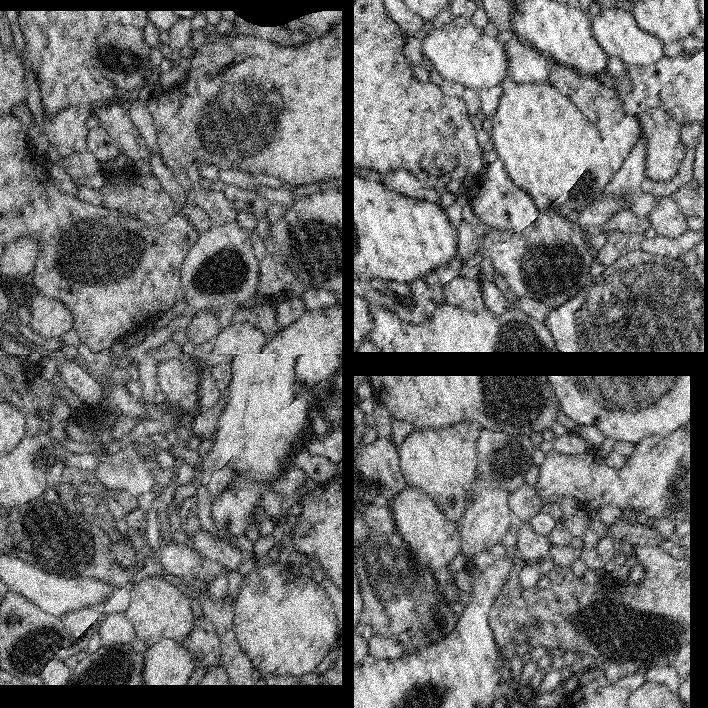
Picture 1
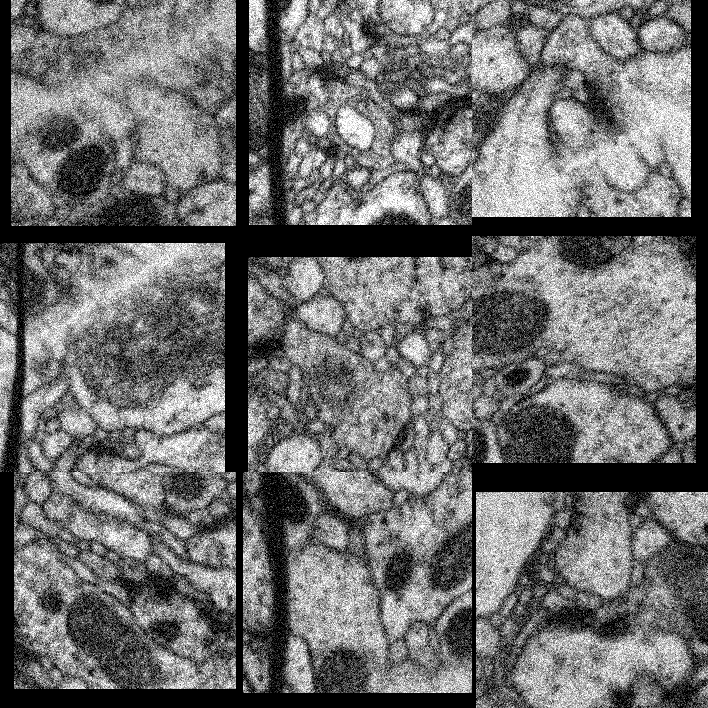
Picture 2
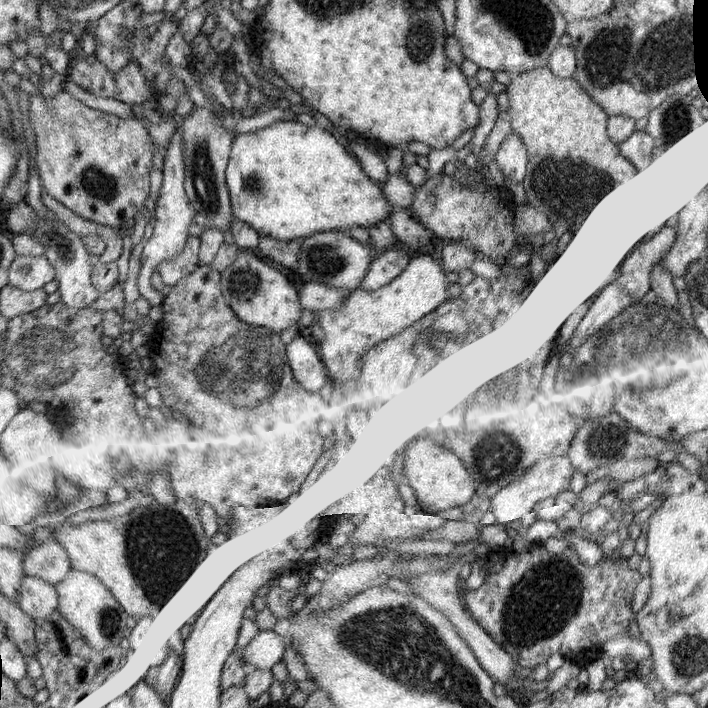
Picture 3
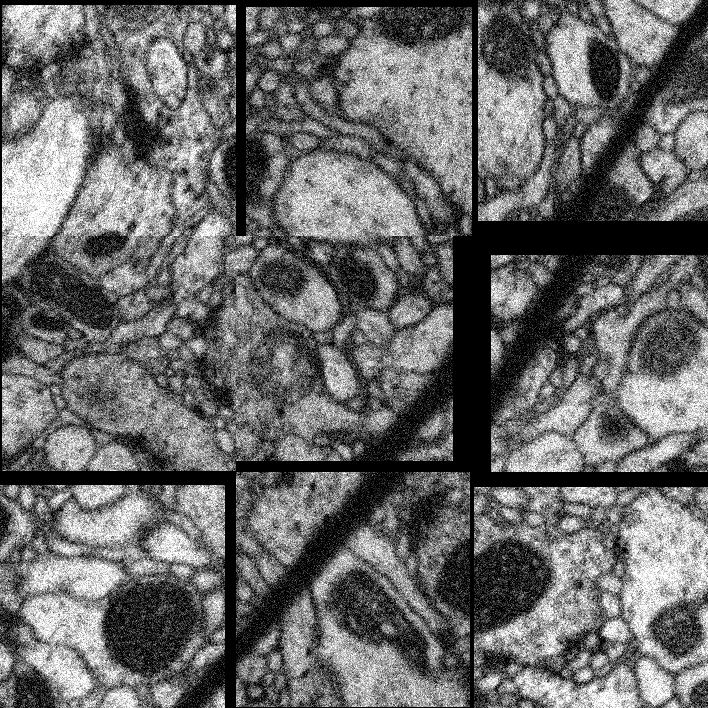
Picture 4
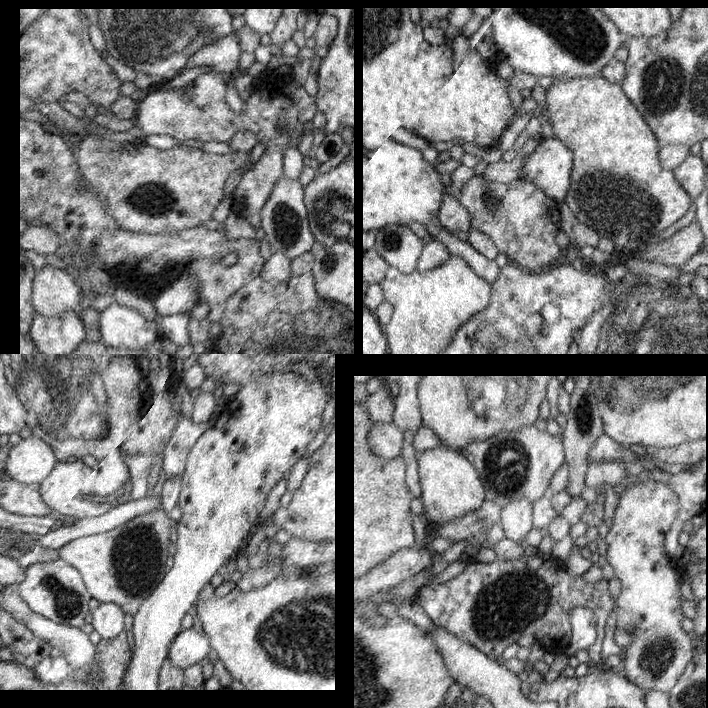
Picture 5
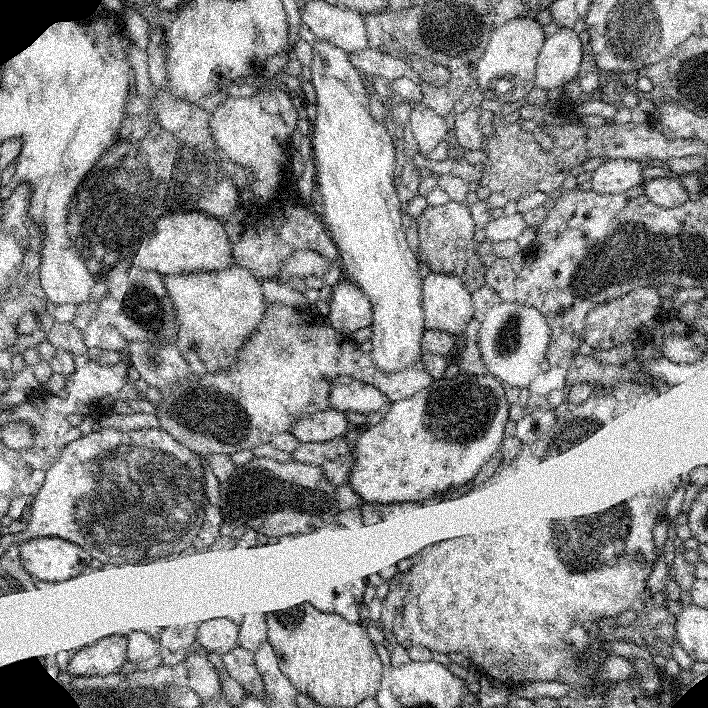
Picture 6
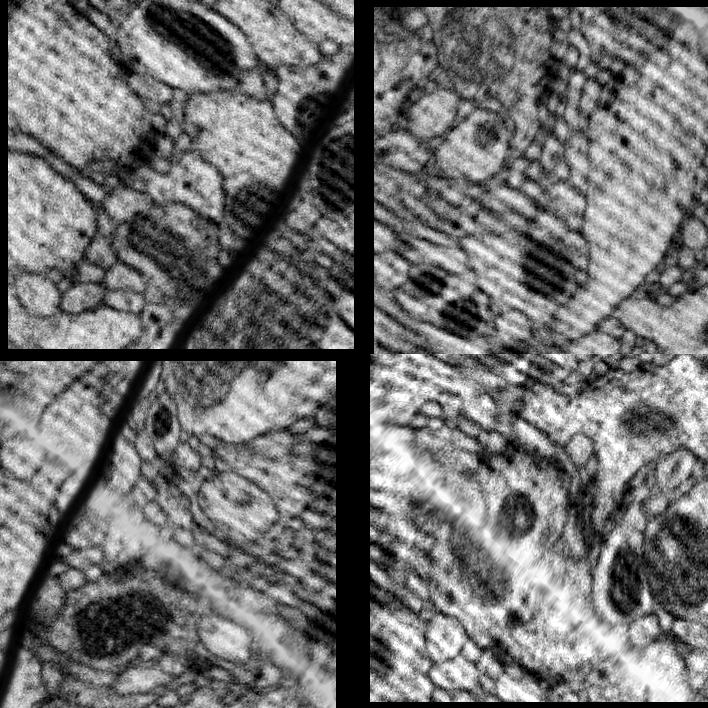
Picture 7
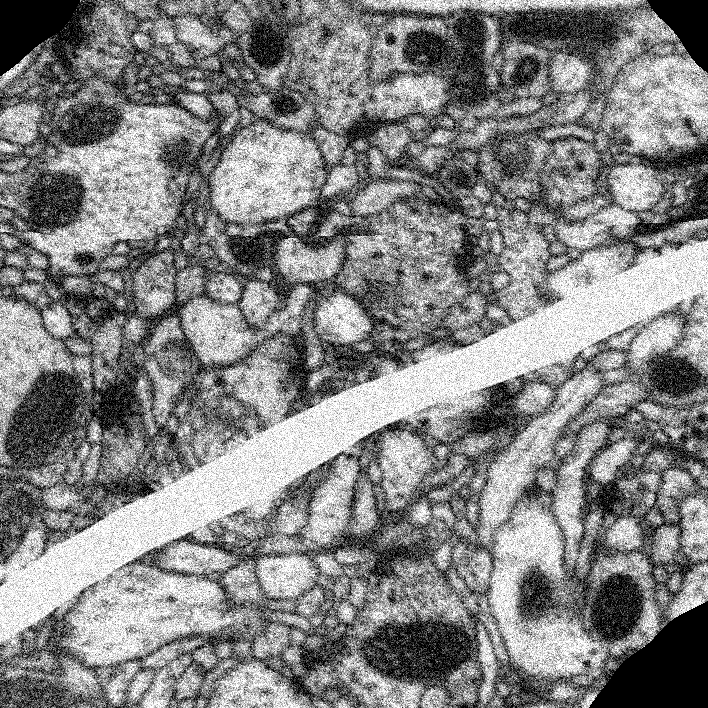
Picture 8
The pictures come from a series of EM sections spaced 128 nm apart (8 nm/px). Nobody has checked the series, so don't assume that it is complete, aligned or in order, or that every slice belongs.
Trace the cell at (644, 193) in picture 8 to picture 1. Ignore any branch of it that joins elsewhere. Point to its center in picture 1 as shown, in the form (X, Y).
(1, 432)

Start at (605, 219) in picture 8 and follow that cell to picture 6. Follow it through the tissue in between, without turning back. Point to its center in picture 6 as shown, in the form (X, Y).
(505, 68)

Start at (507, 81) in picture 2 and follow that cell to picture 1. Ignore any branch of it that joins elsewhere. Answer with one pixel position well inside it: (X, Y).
(237, 347)

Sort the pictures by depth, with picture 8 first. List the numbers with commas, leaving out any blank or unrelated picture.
8, 4, 3, 5, 7, 2, 6, 1

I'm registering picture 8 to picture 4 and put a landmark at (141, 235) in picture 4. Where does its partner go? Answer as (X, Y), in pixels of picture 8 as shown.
(390, 78)

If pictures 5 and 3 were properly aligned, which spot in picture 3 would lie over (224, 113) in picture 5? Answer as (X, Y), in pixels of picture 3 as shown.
(147, 67)

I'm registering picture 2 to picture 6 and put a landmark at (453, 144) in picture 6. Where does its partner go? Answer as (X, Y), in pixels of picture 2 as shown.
(407, 471)

